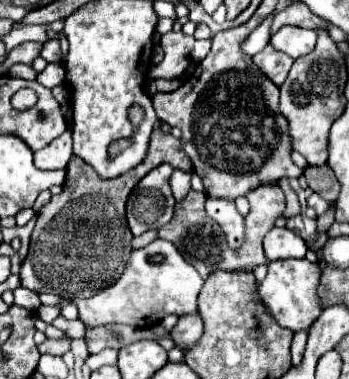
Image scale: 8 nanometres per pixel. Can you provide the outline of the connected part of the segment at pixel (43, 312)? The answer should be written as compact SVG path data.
M41 305L38 308L38 316L45 323L50 324L52 321L60 315L60 307L57 305Z

